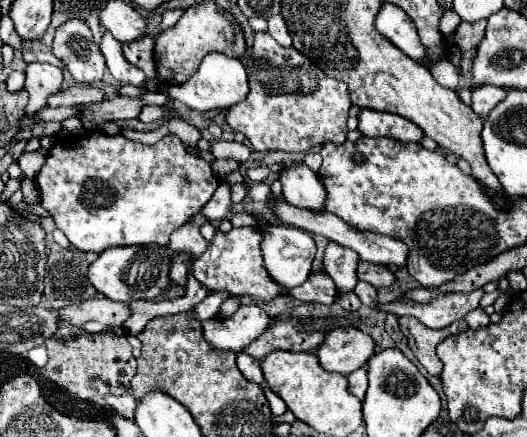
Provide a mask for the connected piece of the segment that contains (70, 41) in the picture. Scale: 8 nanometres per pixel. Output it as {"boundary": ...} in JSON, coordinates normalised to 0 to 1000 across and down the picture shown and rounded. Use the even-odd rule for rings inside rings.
{"boundary":[[[154,43],[123,48],[101,89],[101,121],[116,135],[146,190],[195,181],[195,126],[176,94],[176,76]]]}

